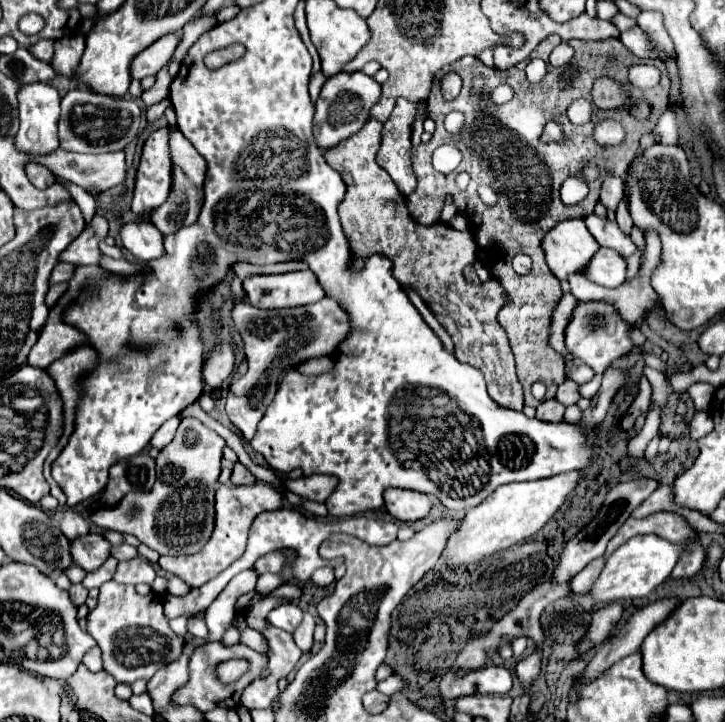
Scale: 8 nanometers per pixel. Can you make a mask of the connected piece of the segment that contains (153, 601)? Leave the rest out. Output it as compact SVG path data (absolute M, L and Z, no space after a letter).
M113 580L105 582L99 588L97 608L89 612L89 634L97 640L97 644L103 650L103 670L109 672L117 682L127 682L127 684L139 678L149 680L163 664L177 660L185 648L185 638L177 636L169 626L169 620L163 612L163 598L159 594L151 592L147 596L141 596L135 592L133 586L117 584Z

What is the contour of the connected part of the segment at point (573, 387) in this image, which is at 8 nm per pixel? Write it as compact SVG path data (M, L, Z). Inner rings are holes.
M565 380L565 382L559 386L559 390L557 390L557 394L555 394L555 400L561 402L563 406L571 406L571 404L575 404L575 400L579 398L577 388L579 388L579 386L577 386L575 382Z

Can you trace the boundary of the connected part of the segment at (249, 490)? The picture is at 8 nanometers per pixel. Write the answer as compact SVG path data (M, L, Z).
M265 482L251 486L219 486L215 494L215 530L209 542L203 546L201 552L193 556L161 556L159 566L169 574L175 574L181 580L185 580L191 588L199 588L245 554L247 534L257 514L265 510L279 510L281 506L283 506L281 492Z

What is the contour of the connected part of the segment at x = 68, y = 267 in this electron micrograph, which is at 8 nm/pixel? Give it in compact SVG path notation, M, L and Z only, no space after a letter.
M57 262L57 266L53 268L51 272L51 278L49 278L49 284L59 284L59 282L69 282L75 274L77 266L75 264L69 264L69 262Z

